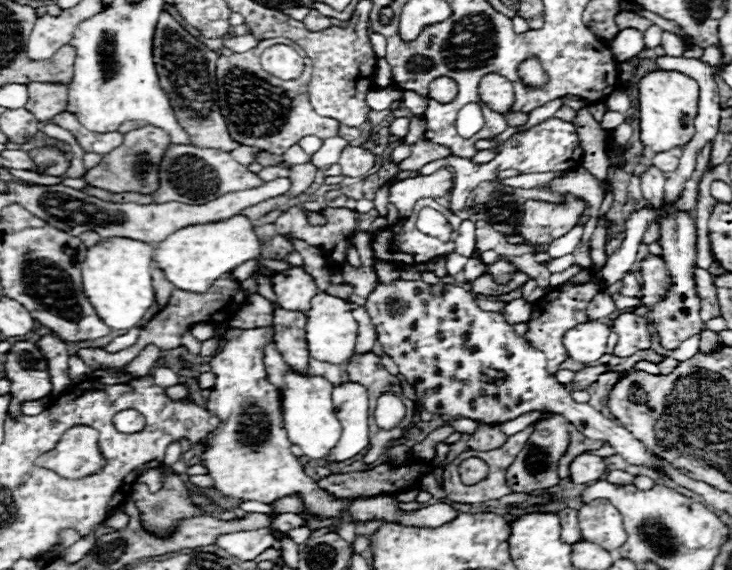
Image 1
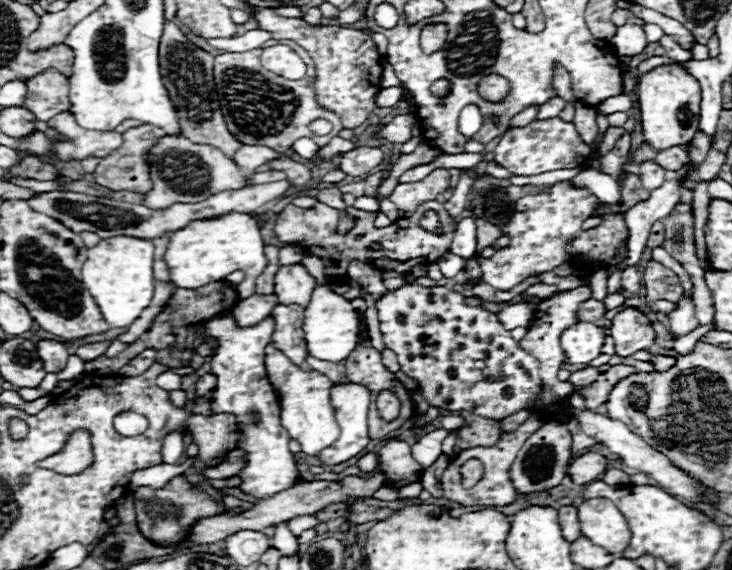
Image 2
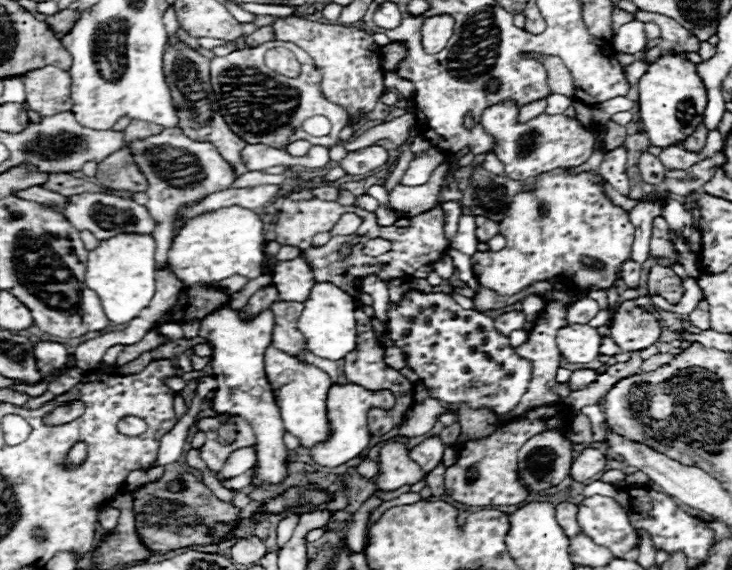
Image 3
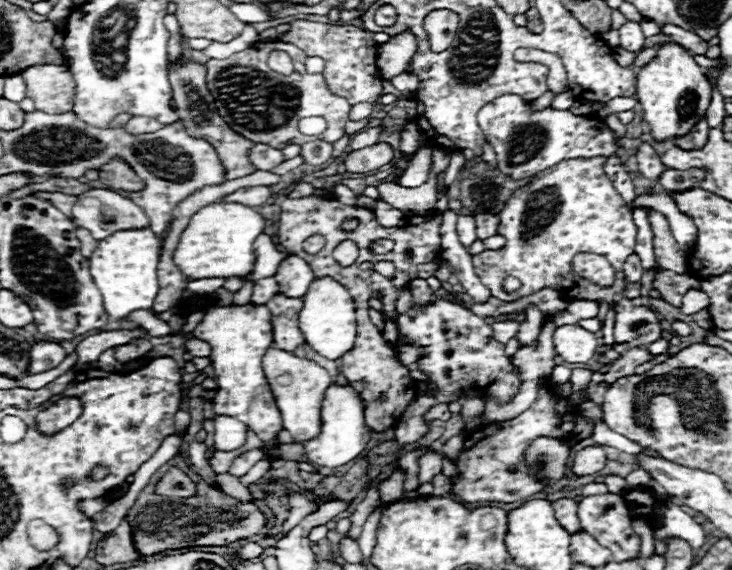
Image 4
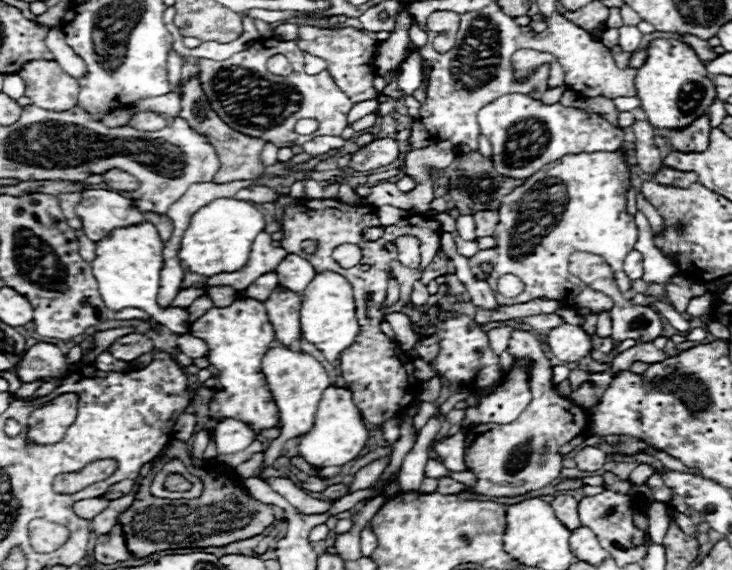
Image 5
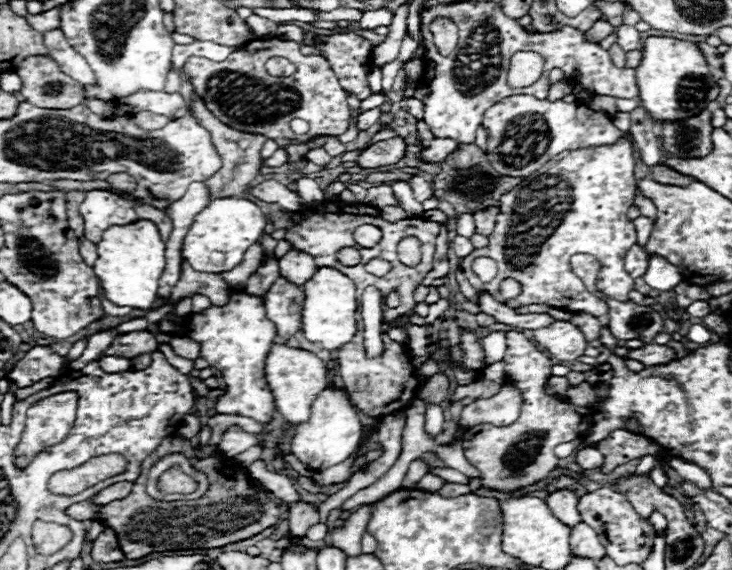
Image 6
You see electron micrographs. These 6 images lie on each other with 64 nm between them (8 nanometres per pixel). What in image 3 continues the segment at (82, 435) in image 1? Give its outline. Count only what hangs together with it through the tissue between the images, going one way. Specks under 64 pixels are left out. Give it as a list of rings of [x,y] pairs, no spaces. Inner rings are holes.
[[[76,442],[74,448],[70,448],[70,452],[64,458],[66,466],[80,466],[86,460],[88,452],[86,452],[86,442]]]

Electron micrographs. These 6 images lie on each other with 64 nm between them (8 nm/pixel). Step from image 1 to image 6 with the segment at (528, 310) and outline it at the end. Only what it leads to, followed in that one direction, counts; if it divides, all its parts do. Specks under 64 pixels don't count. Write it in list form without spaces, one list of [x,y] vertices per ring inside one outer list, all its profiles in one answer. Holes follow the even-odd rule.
[[[490,332],[484,340],[484,352],[486,352],[486,362],[494,364],[498,360],[504,358],[504,350],[506,350],[506,332]]]

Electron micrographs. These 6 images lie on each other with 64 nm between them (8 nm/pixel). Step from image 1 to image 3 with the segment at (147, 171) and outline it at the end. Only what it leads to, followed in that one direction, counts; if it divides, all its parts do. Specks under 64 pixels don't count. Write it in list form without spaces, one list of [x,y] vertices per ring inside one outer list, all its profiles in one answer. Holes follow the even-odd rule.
[[[132,122],[126,130],[124,130],[124,140],[126,140],[126,144],[130,144],[130,142],[134,142],[134,140],[142,140],[142,138],[150,138],[150,136],[154,136],[154,134],[158,134],[158,132],[162,132],[162,128],[160,126],[156,126],[156,124],[150,124],[150,122]],[[124,146],[116,154],[110,154],[98,164],[96,180],[106,188],[130,190],[130,192],[134,192],[134,182],[148,182],[146,176],[136,166],[128,146]]]

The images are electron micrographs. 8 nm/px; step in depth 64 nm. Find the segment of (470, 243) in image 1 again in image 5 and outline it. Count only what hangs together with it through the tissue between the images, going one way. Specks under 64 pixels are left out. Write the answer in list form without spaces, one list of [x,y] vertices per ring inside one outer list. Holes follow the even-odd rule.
[[[458,216],[456,218],[456,232],[462,240],[474,240],[476,234],[474,234],[476,226],[474,226],[474,218],[472,216]]]

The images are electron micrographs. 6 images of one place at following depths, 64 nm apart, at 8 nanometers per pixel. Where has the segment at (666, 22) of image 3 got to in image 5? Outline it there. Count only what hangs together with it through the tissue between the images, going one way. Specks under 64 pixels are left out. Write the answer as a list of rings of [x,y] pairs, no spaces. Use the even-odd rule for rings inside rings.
[[[680,34],[680,40],[682,40],[684,44],[688,44],[702,60],[714,60],[714,58],[716,58],[714,48],[712,48],[706,40],[702,40],[702,38],[698,38],[698,36],[692,36],[692,34]]]

